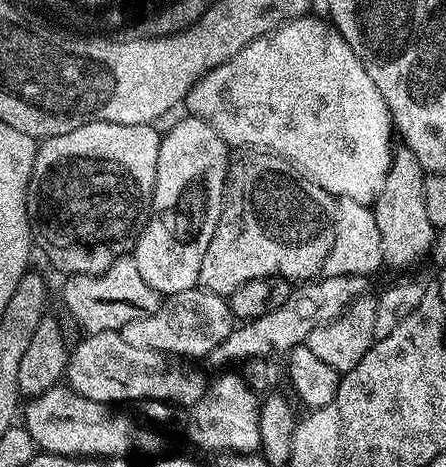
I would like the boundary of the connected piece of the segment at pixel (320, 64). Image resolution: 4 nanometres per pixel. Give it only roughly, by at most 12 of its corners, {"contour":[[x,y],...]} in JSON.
{"contour":[[329,20],[190,88],[231,146],[373,206],[394,122]]}

